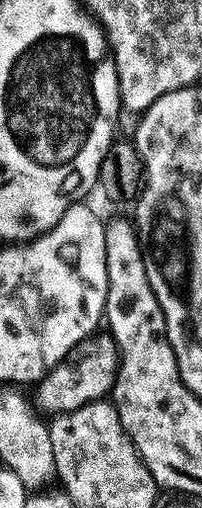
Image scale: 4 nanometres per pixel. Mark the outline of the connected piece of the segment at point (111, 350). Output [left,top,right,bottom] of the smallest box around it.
[33,330,119,418]

